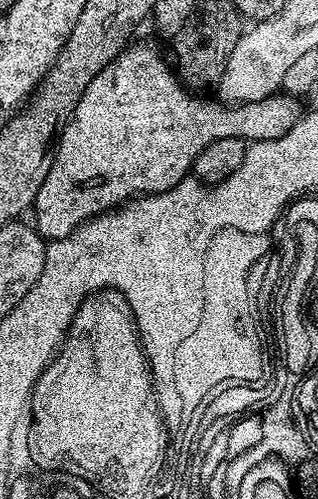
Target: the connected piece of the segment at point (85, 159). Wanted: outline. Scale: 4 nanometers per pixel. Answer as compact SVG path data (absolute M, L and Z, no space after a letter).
M132 44L121 50L117 58L110 64L106 64L106 68L102 68L102 72L98 72L98 76L94 76L94 80L90 80L86 92L82 92L82 96L78 100L70 120L65 124L64 131L60 134L60 141L56 144L56 153L50 164L50 172L46 172L46 180L42 180L42 188L38 188L38 196L34 203L34 211L36 210L34 229L38 231L41 238L45 240L61 238L72 231L75 226L81 226L84 222L97 218L98 215L119 207L137 196L157 194L158 192L166 192L170 188L174 188L182 179L192 174L192 166L196 162L196 157L200 155L202 148L206 148L206 144L210 144L214 140L242 138L248 144L276 140L279 137L286 136L286 132L290 132L290 128L294 128L294 124L302 116L302 109L300 110L299 104L296 103L299 101L293 95L283 92L271 94L271 96L262 100L239 104L225 104L220 100L211 102L210 99L204 97L208 96L197 96L195 93L190 92L188 87L180 81L175 69L170 65L169 59L167 62L154 47L135 46L135 44Z

